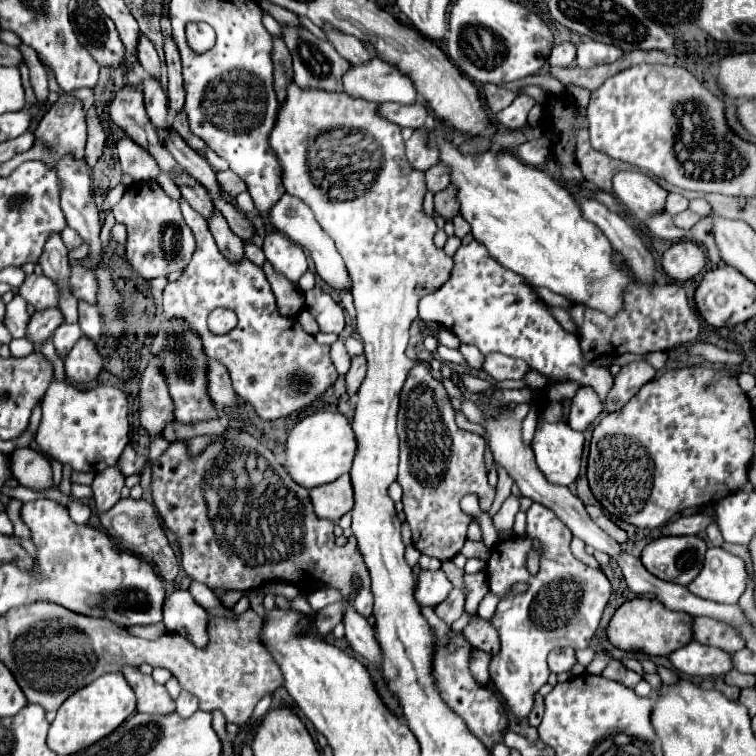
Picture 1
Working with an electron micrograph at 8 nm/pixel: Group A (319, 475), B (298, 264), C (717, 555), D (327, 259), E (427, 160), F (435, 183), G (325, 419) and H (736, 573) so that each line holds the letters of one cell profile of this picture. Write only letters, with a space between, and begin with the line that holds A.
A G
B
C H
D
E
F

